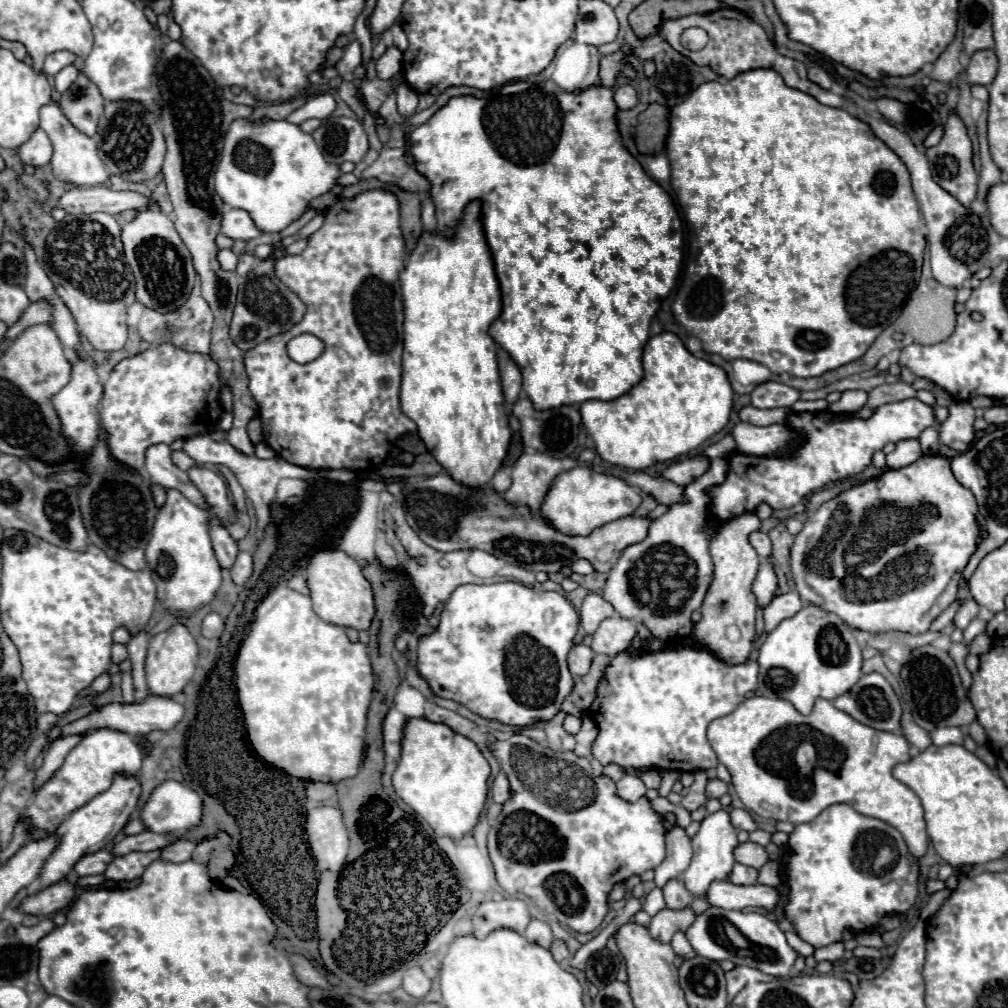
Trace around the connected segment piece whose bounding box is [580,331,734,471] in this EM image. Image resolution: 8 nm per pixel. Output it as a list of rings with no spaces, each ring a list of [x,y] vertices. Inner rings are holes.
[[[658,333],[652,335],[644,347],[644,377],[638,385],[628,391],[628,397],[618,397],[614,401],[584,401],[580,405],[582,425],[594,439],[598,455],[618,467],[626,467],[630,471],[642,471],[654,463],[676,459],[700,443],[716,435],[728,423],[732,411],[734,391],[726,377],[726,371],[714,363],[694,357],[684,343],[674,333]]]

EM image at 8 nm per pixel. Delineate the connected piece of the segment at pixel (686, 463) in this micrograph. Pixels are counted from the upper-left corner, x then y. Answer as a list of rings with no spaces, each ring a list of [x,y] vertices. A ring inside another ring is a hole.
[[[700,457],[698,459],[684,459],[684,461],[668,465],[662,471],[662,477],[684,487],[684,485],[692,483],[694,479],[698,479],[706,469],[708,469],[708,461],[706,459],[700,459]]]

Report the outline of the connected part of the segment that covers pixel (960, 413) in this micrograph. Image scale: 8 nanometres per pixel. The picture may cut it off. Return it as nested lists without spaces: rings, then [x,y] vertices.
[[[954,401],[948,409],[948,419],[938,427],[940,441],[954,451],[968,451],[970,443],[974,441],[974,407],[970,405],[970,401]]]

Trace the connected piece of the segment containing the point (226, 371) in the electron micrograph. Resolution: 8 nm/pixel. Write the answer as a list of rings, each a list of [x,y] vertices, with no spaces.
[[[170,41],[162,45],[160,59],[156,63],[156,85],[160,89],[160,109],[156,109],[156,113],[160,117],[162,133],[166,137],[168,147],[162,165],[162,175],[174,205],[174,225],[184,245],[192,253],[194,269],[202,281],[202,295],[214,313],[210,357],[220,367],[222,385],[230,387],[234,395],[234,425],[228,431],[226,441],[240,453],[252,455],[252,441],[246,435],[246,425],[252,417],[258,415],[258,405],[252,393],[248,391],[244,353],[228,335],[232,309],[236,303],[238,279],[236,273],[220,269],[216,261],[218,249],[214,245],[214,237],[220,231],[220,217],[224,209],[224,201],[214,191],[214,171],[220,163],[222,143],[230,129],[230,123],[248,117],[252,109],[226,101],[220,87],[212,81],[204,65],[200,65],[200,61],[196,61],[196,57],[192,57],[192,53],[188,53],[180,41]]]

